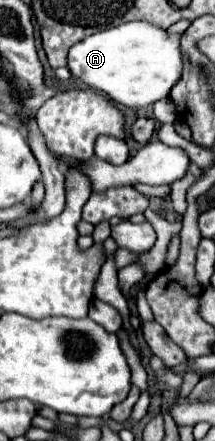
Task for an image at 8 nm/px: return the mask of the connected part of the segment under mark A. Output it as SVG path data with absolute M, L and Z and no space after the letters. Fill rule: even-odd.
M127 22L101 30L71 46L69 70L89 88L105 92L113 102L139 110L167 98L169 90L181 80L181 34L169 34L151 22Z

